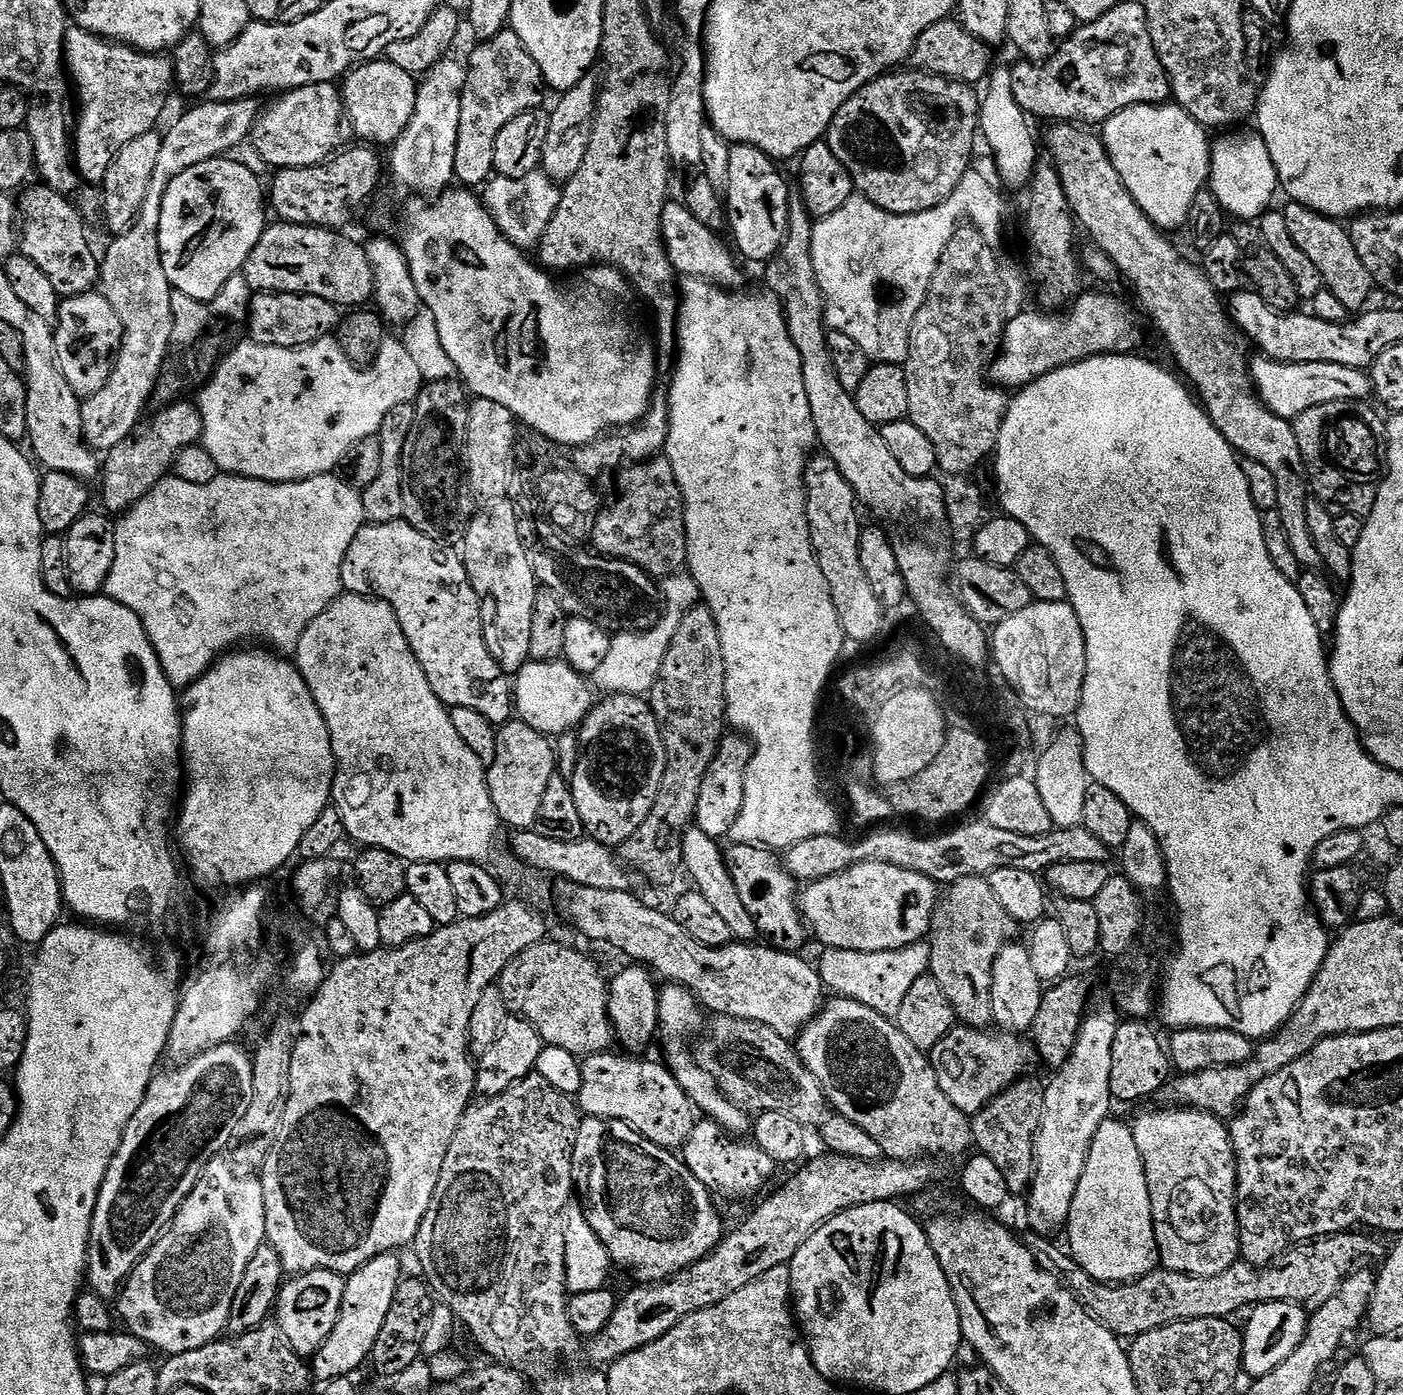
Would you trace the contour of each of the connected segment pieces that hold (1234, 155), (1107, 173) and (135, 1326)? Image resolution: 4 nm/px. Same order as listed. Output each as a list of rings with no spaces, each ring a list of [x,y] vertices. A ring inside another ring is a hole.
[[[1244,130],[1225,133],[1213,141],[1208,186],[1227,215],[1242,222],[1254,222],[1273,205],[1271,202],[1280,188],[1279,180],[1265,140],[1257,131],[1240,131]]]
[[[1056,122],[1048,132],[1047,155],[1052,165],[1058,170],[1058,178],[1062,178],[1062,190],[1066,190],[1066,202],[1070,202],[1070,210],[1079,227],[1092,235],[1092,240],[1101,251],[1116,263],[1121,277],[1125,276],[1137,288],[1136,296],[1144,303],[1150,319],[1156,323],[1158,331],[1164,335],[1170,351],[1176,355],[1176,364],[1188,375],[1187,383],[1194,389],[1199,403],[1202,405],[1214,427],[1226,438],[1233,452],[1244,460],[1262,462],[1262,466],[1270,469],[1270,474],[1278,486],[1278,502],[1274,511],[1282,518],[1282,526],[1286,526],[1286,538],[1298,558],[1301,569],[1323,569],[1322,554],[1318,554],[1318,546],[1314,538],[1310,538],[1310,526],[1306,526],[1306,506],[1310,496],[1308,471],[1304,469],[1302,450],[1298,450],[1298,438],[1292,429],[1293,421],[1278,418],[1260,397],[1252,383],[1249,357],[1244,357],[1240,349],[1237,329],[1234,327],[1225,301],[1220,293],[1211,285],[1210,278],[1199,263],[1191,264],[1170,241],[1165,233],[1157,228],[1156,223],[1144,213],[1134,202],[1130,190],[1122,182],[1118,170],[1114,170],[1114,162],[1104,149],[1103,139],[1099,135],[1091,136],[1091,131],[1071,122]]]
[[[224,1158],[211,1160],[172,1223],[124,1281],[118,1296],[118,1316],[124,1319],[123,1327],[149,1349],[164,1352],[165,1357],[186,1354],[186,1350],[198,1350],[213,1343],[228,1327],[230,1306],[238,1286],[242,1286],[242,1274],[246,1274],[250,1258],[265,1243],[264,1195],[259,1179],[255,1175],[239,1176]]]

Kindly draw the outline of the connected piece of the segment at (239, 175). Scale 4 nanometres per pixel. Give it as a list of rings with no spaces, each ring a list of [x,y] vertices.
[[[217,158],[190,166],[170,182],[162,198],[162,222],[158,230],[162,270],[166,270],[166,278],[184,300],[211,302],[230,278],[241,275],[250,250],[258,246],[258,238],[262,238],[266,227],[266,192],[260,189],[259,178],[246,165],[228,159],[232,158]]]

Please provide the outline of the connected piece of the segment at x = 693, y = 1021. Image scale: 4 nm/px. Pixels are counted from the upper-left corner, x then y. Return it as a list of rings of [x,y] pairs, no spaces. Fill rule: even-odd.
[[[665,983],[660,988],[660,1026],[658,1029],[659,1039],[664,1039],[664,1052],[668,1055],[666,1059],[667,1067],[672,1069],[676,1080],[682,1086],[682,1090],[697,1109],[701,1108],[703,1115],[712,1120],[719,1127],[729,1134],[744,1134],[750,1128],[750,1116],[744,1109],[738,1107],[734,1102],[730,1102],[721,1095],[719,1089],[713,1084],[712,1079],[705,1074],[700,1065],[696,1063],[693,1053],[684,1048],[684,1040],[700,1024],[702,1009],[696,1001],[695,996],[682,986]]]

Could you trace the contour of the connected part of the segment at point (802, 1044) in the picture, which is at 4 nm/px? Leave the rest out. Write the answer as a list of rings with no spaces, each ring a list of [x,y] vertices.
[[[836,996],[829,999],[819,1014],[800,1031],[794,1047],[806,1070],[818,1078],[825,1101],[836,1107],[833,1108],[835,1115],[846,1117],[874,1138],[887,1159],[916,1162],[928,1158],[928,1155],[963,1157],[973,1147],[969,1115],[950,1102],[938,1086],[929,1057],[920,1052],[918,1046],[914,1046],[914,1042],[910,1042],[910,1038],[906,1038],[906,1034],[902,1034],[899,1026],[889,1017],[845,996]]]

